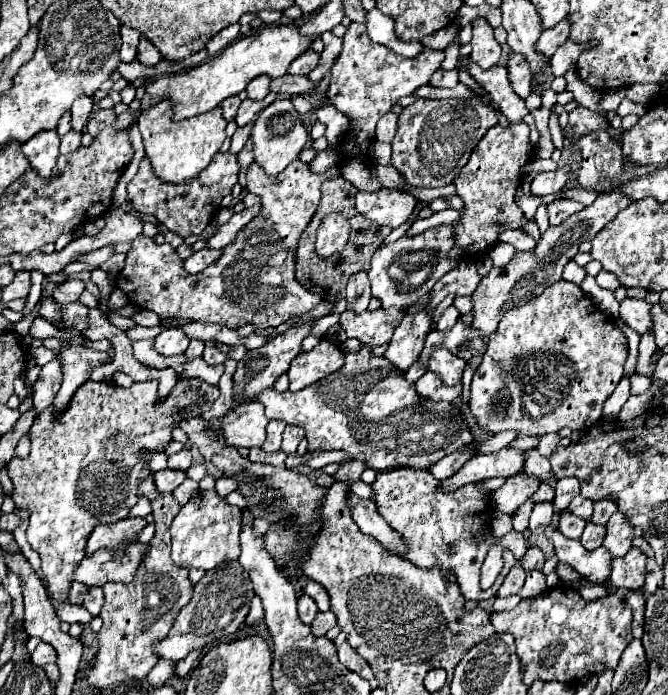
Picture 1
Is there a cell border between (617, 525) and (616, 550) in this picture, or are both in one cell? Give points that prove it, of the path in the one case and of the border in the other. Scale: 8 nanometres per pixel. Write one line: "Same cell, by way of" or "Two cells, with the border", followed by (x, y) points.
Same cell, by way of (616, 538)

